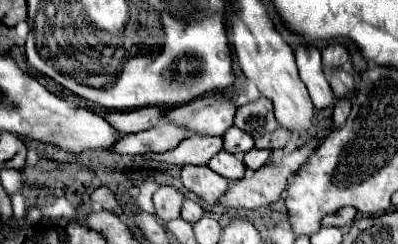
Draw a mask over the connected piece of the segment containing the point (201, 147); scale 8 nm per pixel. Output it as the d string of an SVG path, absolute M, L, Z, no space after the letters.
M193 134L193 136L185 138L175 150L169 150L165 154L147 154L147 158L155 160L157 164L171 164L171 166L207 164L221 150L223 150L223 138L221 136Z

